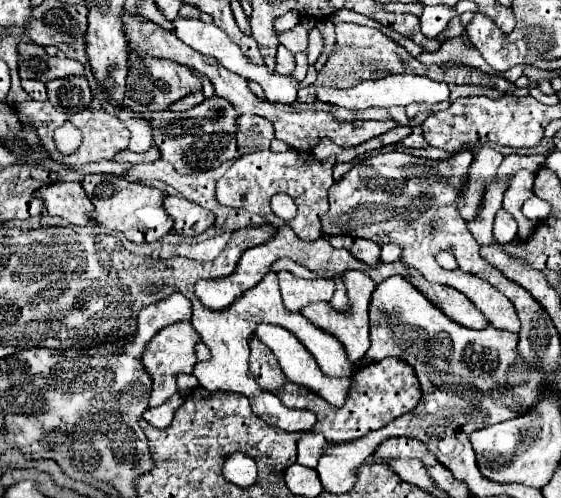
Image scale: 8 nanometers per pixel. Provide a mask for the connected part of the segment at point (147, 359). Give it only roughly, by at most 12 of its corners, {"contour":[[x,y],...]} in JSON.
{"contour":[[190,321],[159,331],[141,364],[153,380],[151,406],[177,392],[193,372],[201,340]]}

